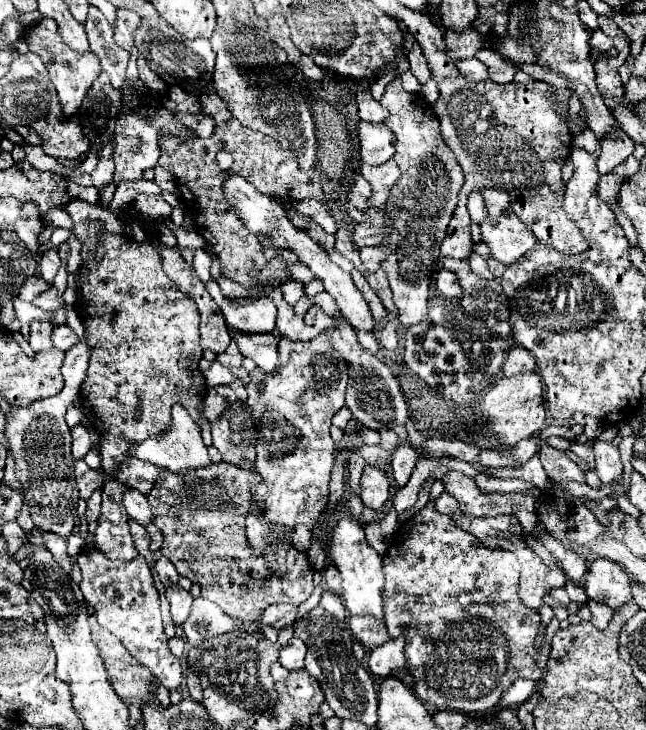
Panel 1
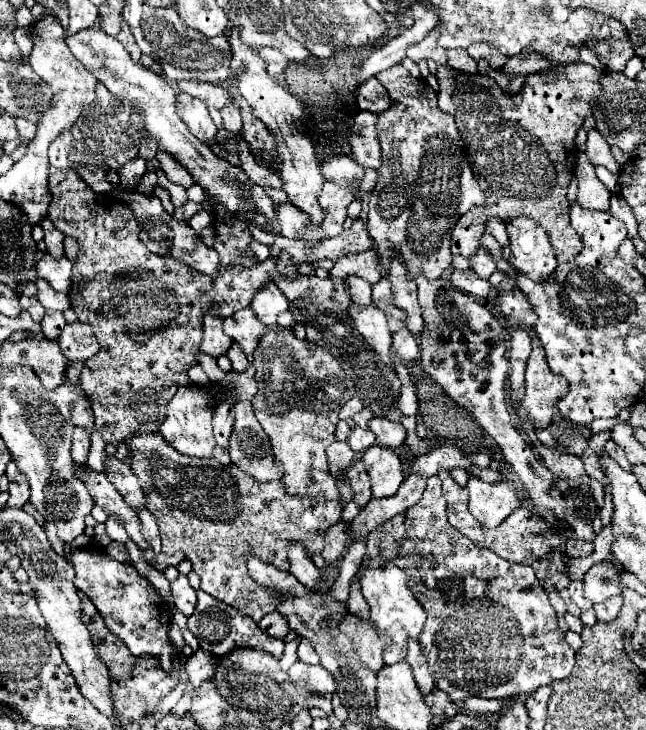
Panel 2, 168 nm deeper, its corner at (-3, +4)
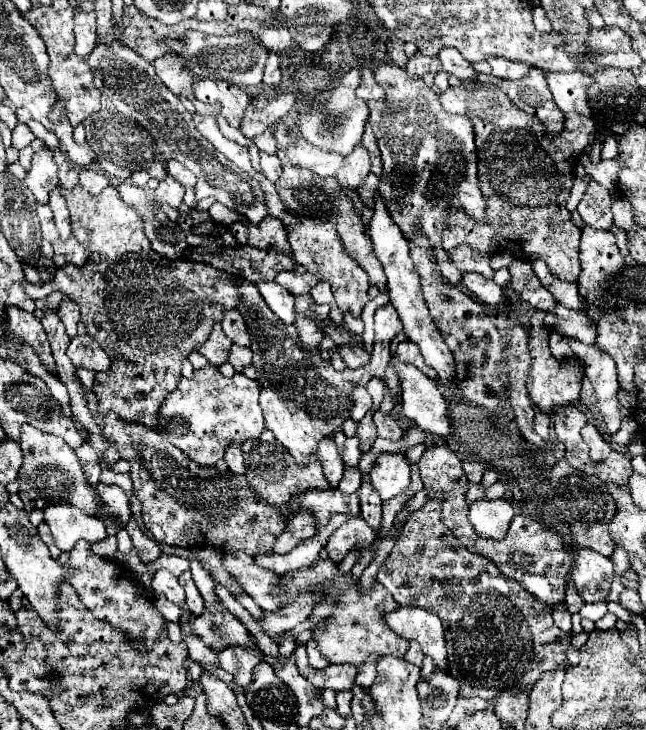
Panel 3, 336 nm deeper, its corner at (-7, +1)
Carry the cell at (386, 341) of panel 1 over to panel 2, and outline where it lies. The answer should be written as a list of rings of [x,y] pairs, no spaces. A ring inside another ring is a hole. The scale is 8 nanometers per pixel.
[[[400,329],[398,333],[394,333],[394,353],[404,361],[404,363],[412,363],[420,359],[420,345],[414,339],[414,335],[408,329]]]

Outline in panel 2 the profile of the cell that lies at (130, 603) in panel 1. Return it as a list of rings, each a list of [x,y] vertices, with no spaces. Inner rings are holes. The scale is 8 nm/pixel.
[[[96,547],[74,549],[70,553],[70,561],[76,571],[74,577],[76,589],[90,597],[90,601],[102,615],[106,627],[126,643],[132,655],[142,655],[144,651],[156,655],[160,659],[162,669],[170,675],[174,671],[172,647],[168,643],[170,611],[166,601],[152,587],[152,583],[142,575],[138,575],[134,565],[118,563],[110,557],[96,557]]]

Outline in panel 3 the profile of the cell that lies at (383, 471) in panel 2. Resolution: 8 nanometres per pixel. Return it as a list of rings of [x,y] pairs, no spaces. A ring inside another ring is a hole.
[[[384,452],[374,460],[368,480],[382,500],[390,500],[408,488],[410,464],[402,454]]]

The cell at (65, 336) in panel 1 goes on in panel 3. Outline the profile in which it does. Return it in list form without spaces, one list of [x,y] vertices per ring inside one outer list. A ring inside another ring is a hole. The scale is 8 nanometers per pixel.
[[[74,336],[68,344],[66,350],[68,358],[72,360],[72,364],[76,368],[86,368],[86,370],[94,370],[94,372],[106,372],[110,368],[110,356],[100,348],[100,344],[86,336]]]

